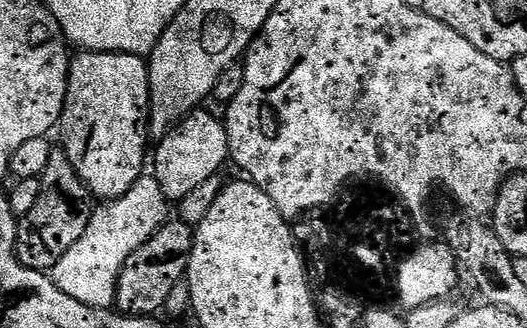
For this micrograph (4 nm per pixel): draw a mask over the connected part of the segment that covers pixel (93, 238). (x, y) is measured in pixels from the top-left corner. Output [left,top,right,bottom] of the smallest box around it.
[49,176,169,310]

